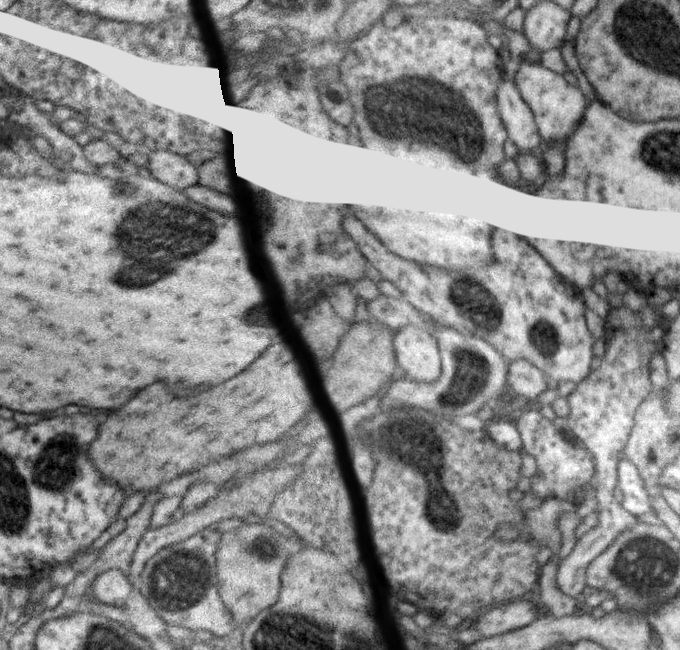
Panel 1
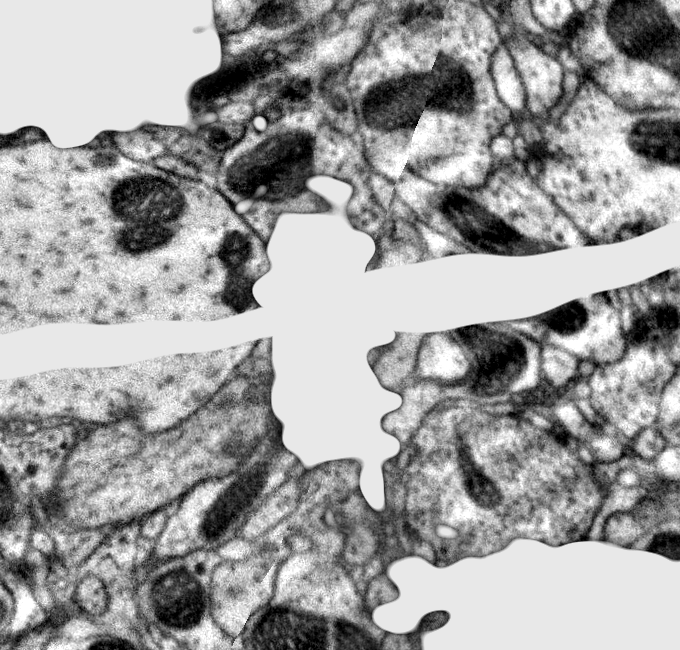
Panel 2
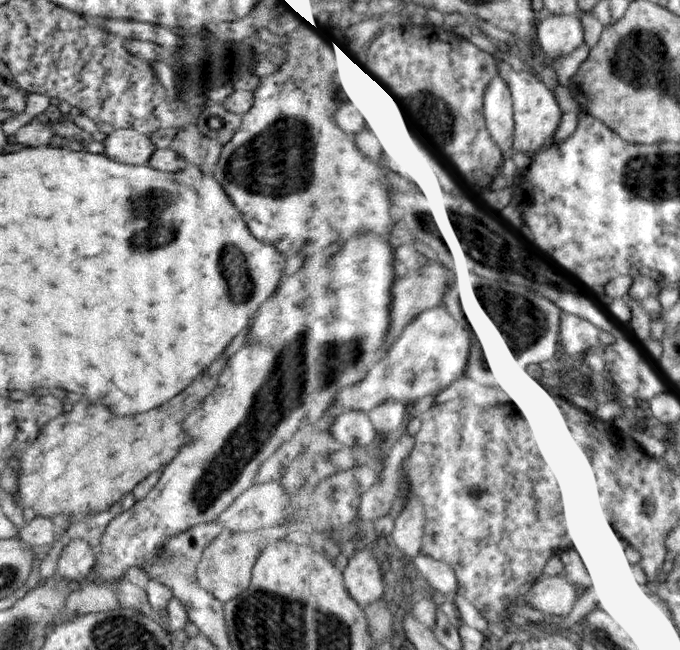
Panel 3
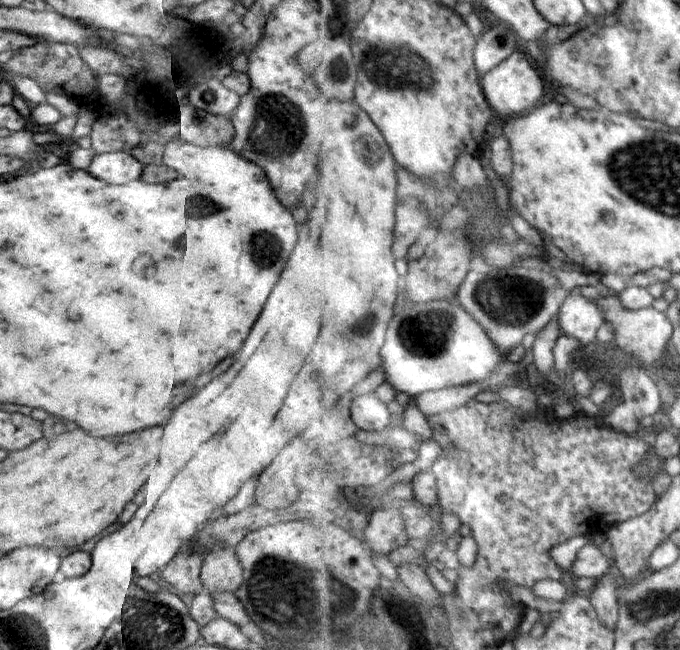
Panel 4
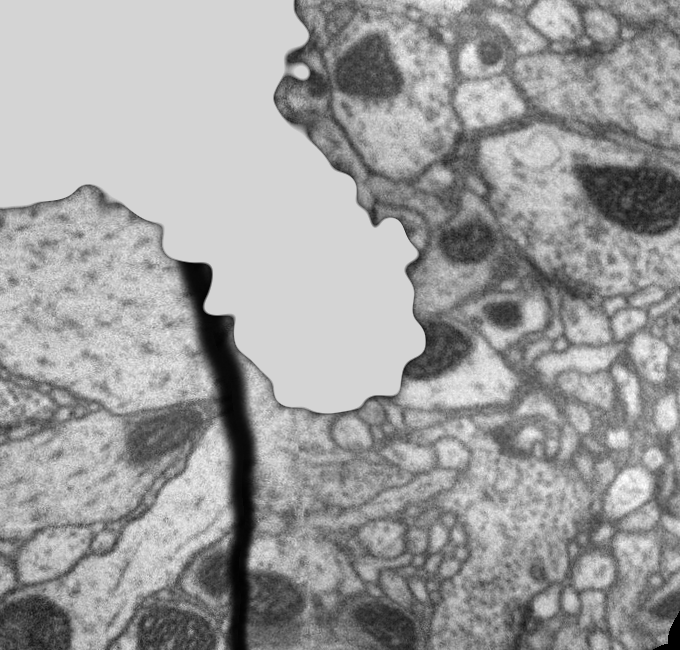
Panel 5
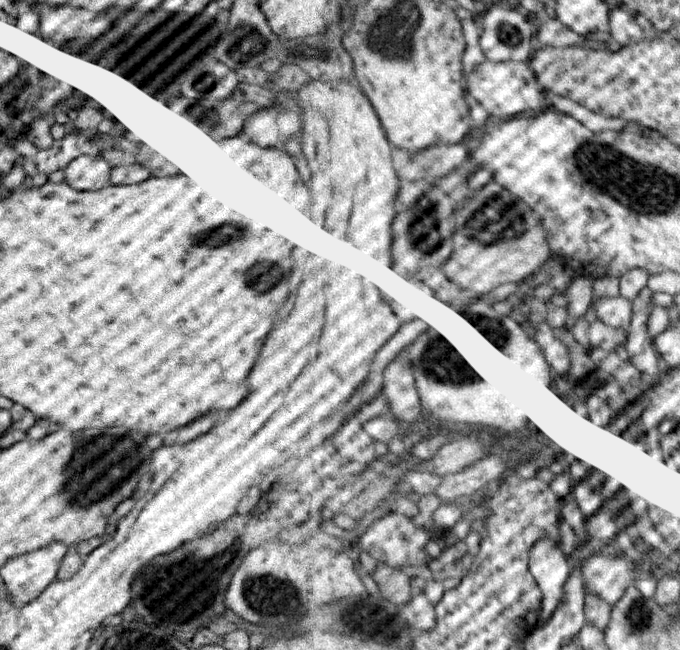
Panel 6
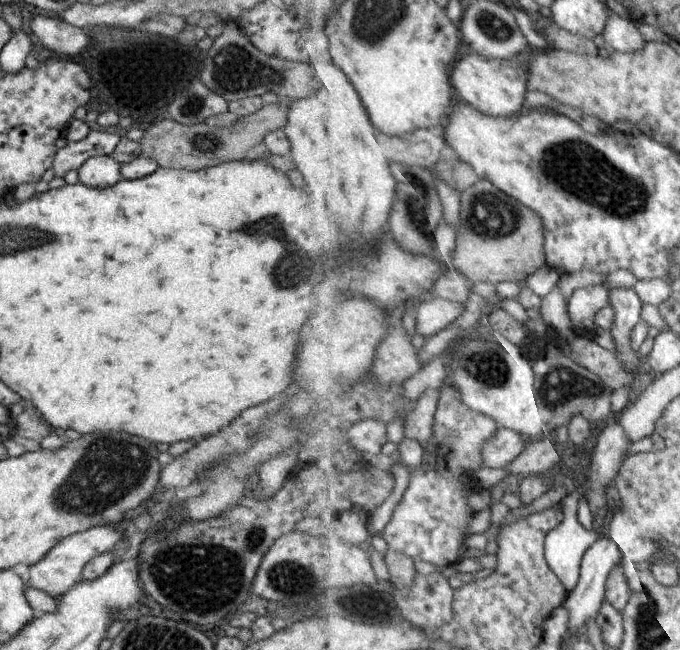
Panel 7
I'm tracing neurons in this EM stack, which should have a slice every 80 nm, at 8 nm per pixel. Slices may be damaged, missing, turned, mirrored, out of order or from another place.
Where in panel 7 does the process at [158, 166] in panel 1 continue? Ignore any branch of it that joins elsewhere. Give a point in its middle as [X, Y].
[103, 171]

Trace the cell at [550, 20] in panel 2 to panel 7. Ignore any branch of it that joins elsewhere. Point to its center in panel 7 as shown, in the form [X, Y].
[584, 14]

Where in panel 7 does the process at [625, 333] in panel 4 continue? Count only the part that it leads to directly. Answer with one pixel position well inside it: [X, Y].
[670, 351]

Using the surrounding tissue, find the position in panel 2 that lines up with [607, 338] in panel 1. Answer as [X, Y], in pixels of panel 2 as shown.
[631, 319]

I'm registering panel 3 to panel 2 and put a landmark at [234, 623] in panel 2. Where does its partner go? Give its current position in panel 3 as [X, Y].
[223, 586]

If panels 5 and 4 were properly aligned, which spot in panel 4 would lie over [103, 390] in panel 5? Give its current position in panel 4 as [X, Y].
[74, 412]

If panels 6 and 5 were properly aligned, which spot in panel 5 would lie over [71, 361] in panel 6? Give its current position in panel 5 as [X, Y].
[106, 342]

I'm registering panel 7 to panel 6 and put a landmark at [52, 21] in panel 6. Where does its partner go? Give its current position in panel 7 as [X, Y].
[53, 41]

